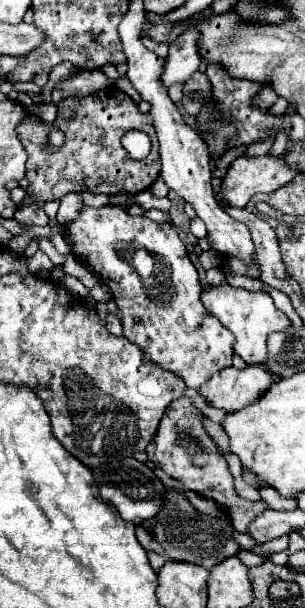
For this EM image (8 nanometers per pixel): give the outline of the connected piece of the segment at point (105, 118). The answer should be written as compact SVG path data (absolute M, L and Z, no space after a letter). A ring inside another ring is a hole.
M109 87L85 97L65 97L57 105L57 119L53 125L43 123L35 115L27 115L17 125L17 137L25 147L27 159L27 173L29 179L27 193L35 201L55 201L67 193L103 193L103 195L117 195L117 193L141 193L149 189L161 171L159 156L159 142L153 126L153 119L149 113L141 113L137 103L123 91ZM59 129L65 133L65 143L61 149L49 151L49 131ZM131 131L145 131L151 139L151 153L147 159L135 161L121 145L121 137Z

